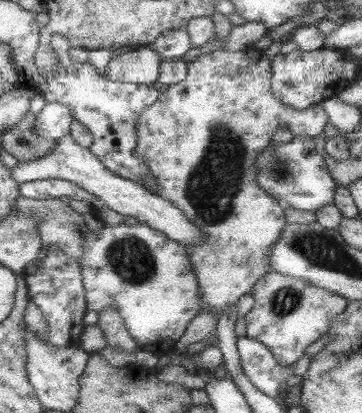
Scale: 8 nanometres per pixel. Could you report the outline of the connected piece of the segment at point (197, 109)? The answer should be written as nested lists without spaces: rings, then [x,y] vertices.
[[[245,49],[241,51],[225,51],[214,50],[212,52],[199,55],[196,59],[188,62],[188,76],[175,85],[169,86],[166,92],[160,95],[157,103],[148,107],[139,118],[137,129],[139,134],[138,154],[141,159],[147,163],[151,169],[151,173],[156,177],[158,185],[156,194],[162,196],[163,199],[170,200],[175,207],[181,208],[193,221],[197,227],[201,227],[203,231],[203,240],[194,247],[188,247],[190,256],[192,257],[195,273],[198,275],[198,282],[200,285],[200,292],[202,303],[201,311],[209,309],[212,314],[215,314],[218,319],[223,313],[225,307],[235,305],[241,297],[245,294],[250,294],[254,289],[254,285],[264,276],[271,272],[271,266],[268,262],[270,256],[270,249],[275,243],[281,239],[283,229],[287,227],[287,219],[285,219],[285,207],[273,196],[267,195],[267,191],[259,185],[257,169],[257,159],[272,143],[274,135],[282,128],[290,129],[296,136],[309,136],[312,138],[321,135],[325,131],[325,127],[329,125],[330,116],[320,104],[315,104],[307,109],[297,109],[293,106],[288,106],[283,100],[274,94],[274,87],[272,86],[272,61],[265,57],[259,57],[252,49]]]

